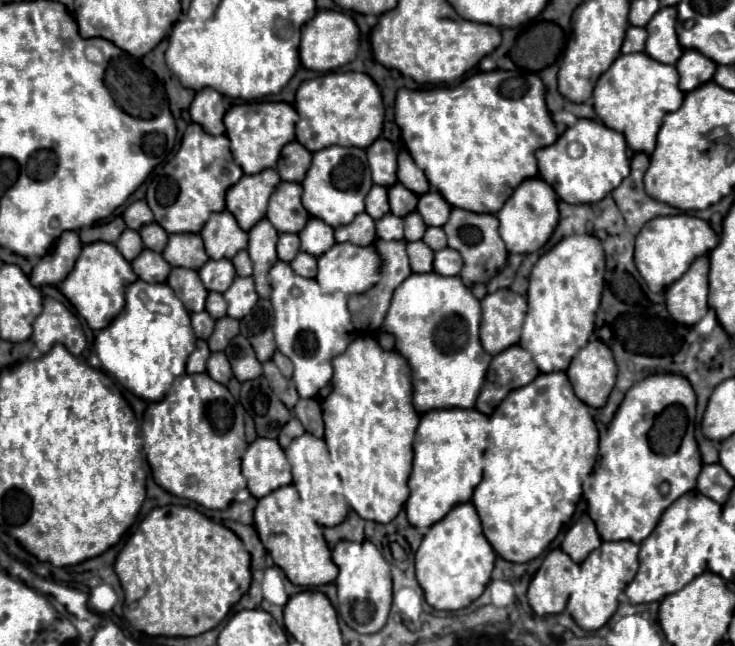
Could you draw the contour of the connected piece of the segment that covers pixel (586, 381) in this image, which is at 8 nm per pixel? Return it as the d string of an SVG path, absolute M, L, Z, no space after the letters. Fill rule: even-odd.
M600 339L588 341L572 359L566 375L572 379L572 387L580 401L594 409L604 407L616 383L616 361L612 349Z

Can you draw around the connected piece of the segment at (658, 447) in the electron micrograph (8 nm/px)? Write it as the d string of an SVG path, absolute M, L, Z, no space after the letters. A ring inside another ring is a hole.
M664 373L648 375L646 379L634 383L626 391L620 407L616 409L606 437L600 439L598 463L595 463L589 478L590 484L582 485L583 493L570 523L578 520L582 514L587 514L596 523L602 541L628 539L634 543L642 543L656 527L664 509L670 507L680 495L696 487L696 479L702 469L702 459L695 437L696 425L696 393L686 377ZM664 481L670 485L668 495L662 495L658 491Z

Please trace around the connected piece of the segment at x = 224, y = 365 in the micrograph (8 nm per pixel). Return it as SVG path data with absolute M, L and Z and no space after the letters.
M212 353L210 359L208 359L206 373L212 379L216 379L218 383L224 383L226 385L230 381L230 377L232 377L232 369L230 369L230 363L228 363L226 355L224 353Z

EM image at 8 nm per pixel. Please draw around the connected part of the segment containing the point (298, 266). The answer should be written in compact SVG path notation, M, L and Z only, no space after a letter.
M300 251L296 255L296 259L290 261L290 267L300 277L308 277L308 279L316 277L316 257L314 255L308 255L304 251Z

